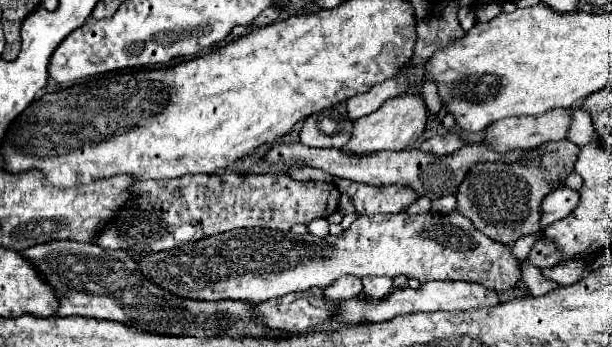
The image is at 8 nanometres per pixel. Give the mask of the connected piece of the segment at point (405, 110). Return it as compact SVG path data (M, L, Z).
M397 96L397 98L387 100L373 114L355 120L351 138L341 150L345 154L357 154L357 156L375 154L375 152L383 152L383 150L389 150L389 152L407 150L407 148L413 148L413 144L417 142L417 138L425 130L423 124L425 124L425 104L423 104L423 100L419 96Z

